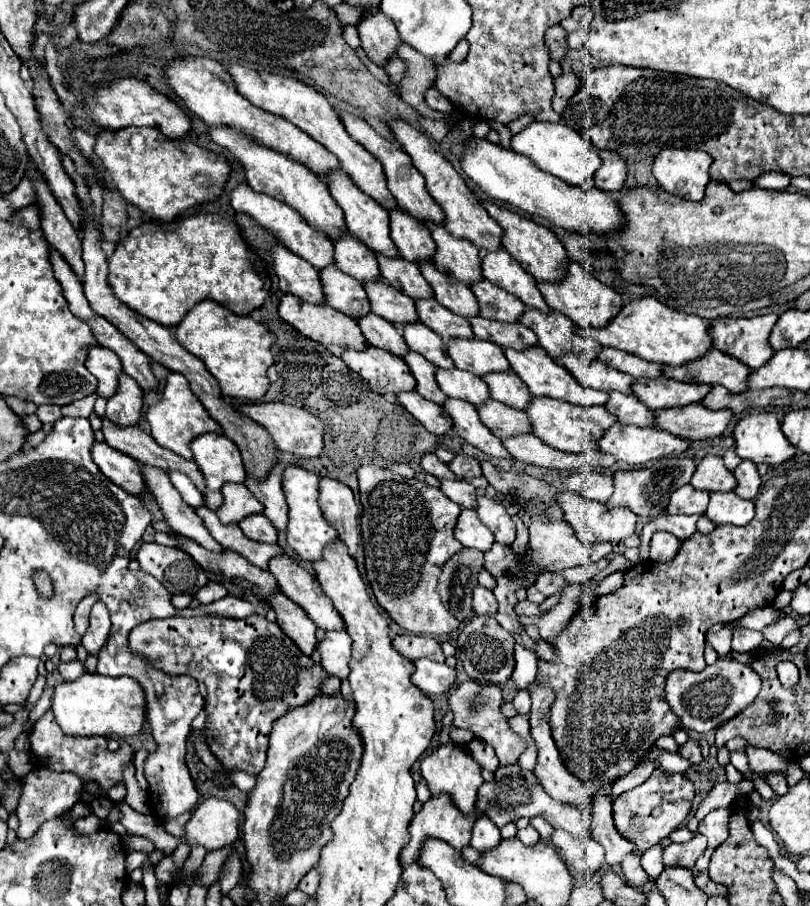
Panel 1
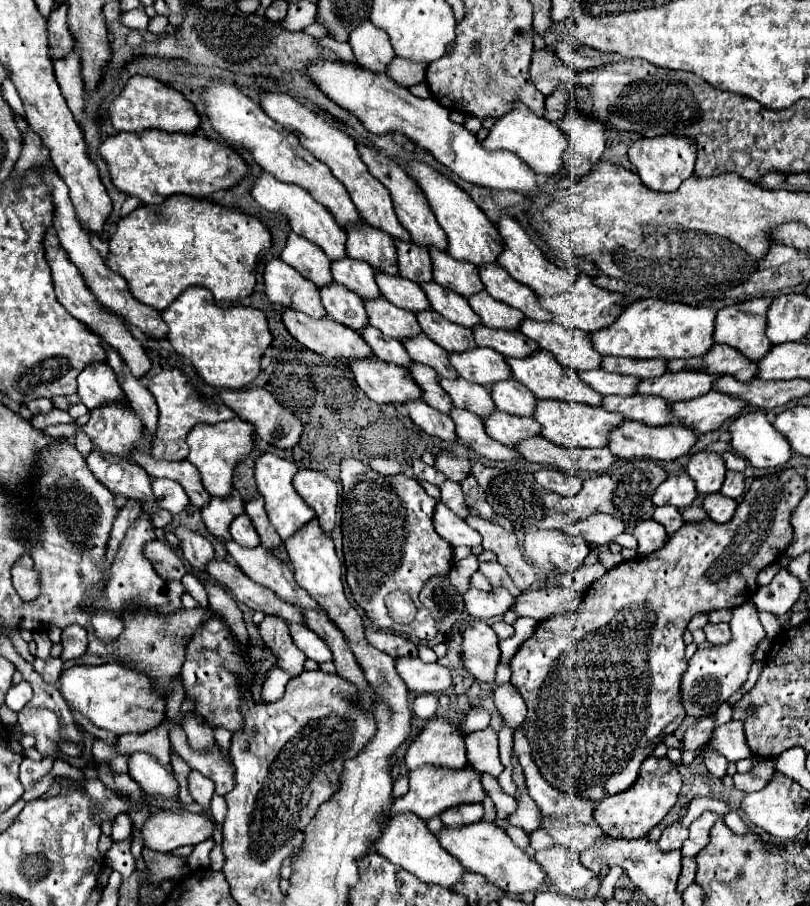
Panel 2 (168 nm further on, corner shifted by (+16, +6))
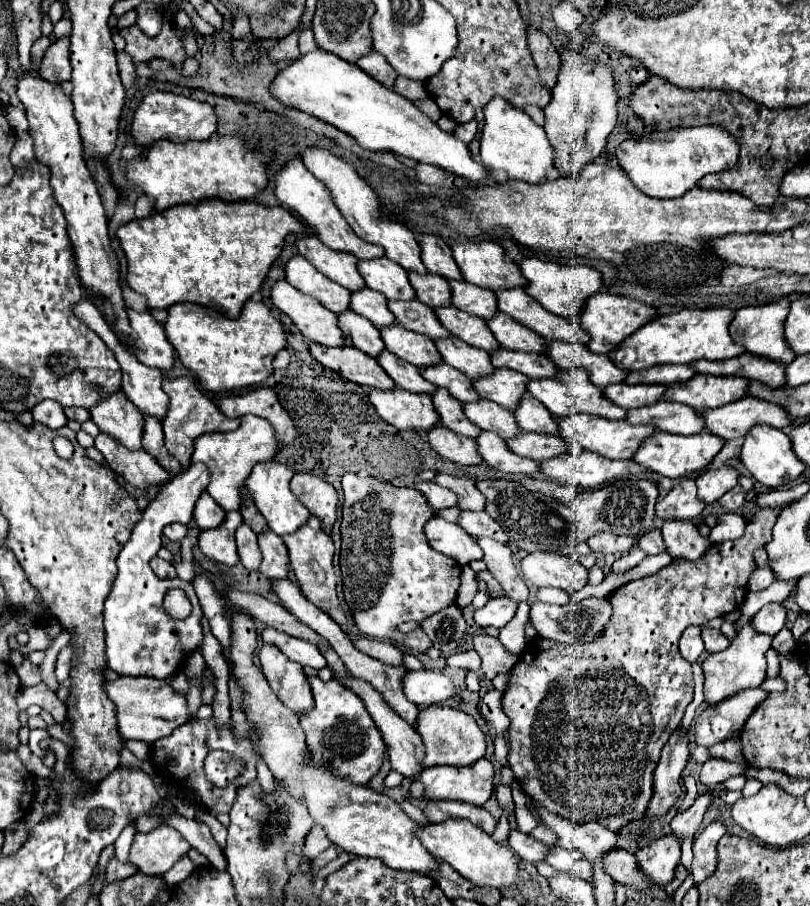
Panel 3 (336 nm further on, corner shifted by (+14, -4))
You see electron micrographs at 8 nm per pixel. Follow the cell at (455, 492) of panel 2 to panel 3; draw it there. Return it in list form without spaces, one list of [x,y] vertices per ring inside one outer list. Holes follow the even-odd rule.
[[[462,511],[460,515],[460,527],[468,531],[474,539],[478,537],[492,537],[500,543],[508,543],[508,535],[502,531],[502,527],[486,513],[486,511]]]

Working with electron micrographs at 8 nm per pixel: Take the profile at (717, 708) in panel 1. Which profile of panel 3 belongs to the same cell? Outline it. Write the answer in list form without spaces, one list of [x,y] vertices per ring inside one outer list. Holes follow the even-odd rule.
[[[748,621],[740,629],[740,633],[732,639],[728,649],[708,655],[708,659],[702,663],[702,669],[708,671],[708,673],[704,671],[706,703],[718,703],[718,701],[734,695],[734,691],[742,691],[746,687],[758,687],[766,679],[766,651],[770,649],[770,643],[772,643],[772,637],[758,635],[750,627],[750,621]]]

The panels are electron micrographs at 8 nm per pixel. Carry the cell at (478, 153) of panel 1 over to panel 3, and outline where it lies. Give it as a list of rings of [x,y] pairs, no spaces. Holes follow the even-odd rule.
[[[316,49],[292,61],[288,67],[278,71],[274,83],[270,85],[270,93],[276,101],[286,103],[286,107],[294,107],[324,123],[330,123],[332,127],[338,127],[346,135],[354,137],[362,149],[392,151],[414,161],[436,165],[474,183],[488,175],[482,163],[472,161],[466,143],[458,141],[452,133],[440,131],[438,125],[416,109],[412,101],[382,87],[380,83],[374,83],[374,79],[364,75],[358,65],[346,63],[334,53]]]

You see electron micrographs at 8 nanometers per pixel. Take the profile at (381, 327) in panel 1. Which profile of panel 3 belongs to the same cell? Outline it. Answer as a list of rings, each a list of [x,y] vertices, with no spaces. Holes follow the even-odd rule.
[[[384,351],[378,357],[378,363],[394,379],[394,383],[398,383],[398,387],[402,387],[406,391],[412,391],[412,393],[428,393],[428,395],[434,395],[436,387],[430,381],[426,381],[420,375],[420,369],[416,369],[412,363],[406,363],[406,361],[398,359],[390,351]]]

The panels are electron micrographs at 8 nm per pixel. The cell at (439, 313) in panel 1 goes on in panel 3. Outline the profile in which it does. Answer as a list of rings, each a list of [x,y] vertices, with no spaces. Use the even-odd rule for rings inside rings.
[[[446,337],[434,341],[444,363],[462,371],[470,379],[482,379],[494,373],[490,355],[484,349],[474,349],[472,345],[460,341],[458,337]]]

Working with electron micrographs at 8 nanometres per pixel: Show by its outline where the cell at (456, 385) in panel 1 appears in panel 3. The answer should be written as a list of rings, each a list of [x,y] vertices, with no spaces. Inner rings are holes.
[[[482,399],[478,403],[468,403],[468,405],[464,405],[464,413],[474,425],[478,425],[484,431],[494,431],[506,441],[514,439],[516,435],[522,433],[514,415],[508,409],[496,405],[494,401]]]

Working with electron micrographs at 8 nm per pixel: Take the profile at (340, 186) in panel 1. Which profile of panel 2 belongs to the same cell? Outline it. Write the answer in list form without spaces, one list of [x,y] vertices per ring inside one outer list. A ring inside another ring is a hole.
[[[360,219],[356,223],[346,225],[346,235],[348,235],[346,241],[348,257],[366,261],[374,269],[398,275],[396,247],[394,247],[394,239],[388,233]]]

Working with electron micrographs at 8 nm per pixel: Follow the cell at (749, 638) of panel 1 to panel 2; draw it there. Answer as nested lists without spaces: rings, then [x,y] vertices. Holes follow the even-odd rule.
[[[708,623],[704,631],[706,631],[706,639],[710,645],[726,645],[732,639],[732,631],[728,623],[718,623],[718,625]]]

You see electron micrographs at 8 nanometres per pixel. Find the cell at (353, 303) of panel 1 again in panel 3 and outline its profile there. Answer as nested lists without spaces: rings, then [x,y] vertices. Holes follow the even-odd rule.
[[[346,311],[338,315],[338,327],[342,329],[348,345],[364,351],[370,357],[378,357],[386,349],[380,331],[366,317],[354,311]]]

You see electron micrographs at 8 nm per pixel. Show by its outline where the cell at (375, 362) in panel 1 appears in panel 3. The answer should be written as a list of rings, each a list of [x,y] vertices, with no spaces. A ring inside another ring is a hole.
[[[396,387],[394,391],[370,391],[370,401],[378,415],[398,431],[430,431],[438,425],[438,413],[432,405],[432,395],[408,393]]]

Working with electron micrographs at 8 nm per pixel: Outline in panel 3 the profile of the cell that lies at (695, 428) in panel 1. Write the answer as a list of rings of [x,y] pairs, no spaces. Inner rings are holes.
[[[744,397],[740,401],[716,407],[714,411],[704,411],[702,415],[706,419],[706,429],[722,439],[746,437],[754,425],[762,423],[776,429],[792,425],[792,419],[782,405],[774,405],[758,397]]]

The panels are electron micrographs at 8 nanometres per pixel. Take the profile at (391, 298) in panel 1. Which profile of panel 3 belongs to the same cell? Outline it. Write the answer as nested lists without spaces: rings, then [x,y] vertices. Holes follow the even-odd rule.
[[[390,325],[380,331],[382,339],[386,343],[386,349],[400,359],[412,363],[414,367],[432,367],[442,363],[442,355],[438,353],[432,339],[426,339],[424,335],[412,333],[404,329],[402,325]]]

